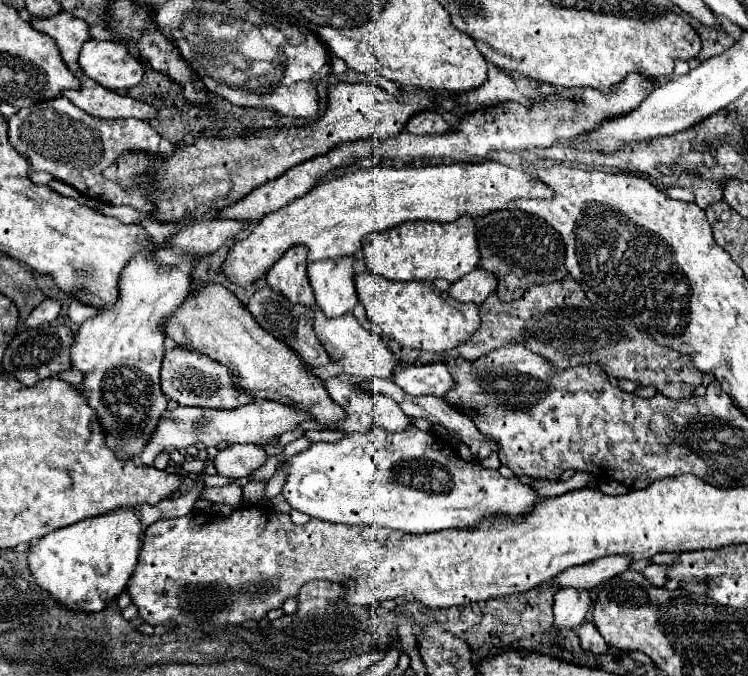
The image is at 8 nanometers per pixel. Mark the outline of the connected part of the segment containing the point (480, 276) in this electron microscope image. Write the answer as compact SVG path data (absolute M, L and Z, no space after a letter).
M475 268L469 276L453 282L449 288L449 296L459 302L475 302L481 304L489 294L497 290L497 278L493 272L485 268Z

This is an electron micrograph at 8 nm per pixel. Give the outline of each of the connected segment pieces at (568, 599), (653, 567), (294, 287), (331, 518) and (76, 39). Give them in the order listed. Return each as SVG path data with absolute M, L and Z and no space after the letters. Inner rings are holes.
M559 588L555 592L555 626L557 628L575 628L581 626L589 608L591 608L591 592L577 588Z
M649 564L649 566L643 570L643 574L645 574L645 578L649 578L653 584L665 586L665 584L669 582L667 570L669 570L667 564Z
M293 246L267 272L267 284L283 292L293 304L313 306L315 296L307 278L307 248Z
M415 426L403 432L373 428L373 432L367 434L345 434L339 442L315 442L307 450L287 458L283 468L287 470L287 480L281 494L293 510L325 522L341 522L347 526L369 524L409 534L473 526L479 524L481 518L497 514L523 516L539 500L535 490L523 486L519 478L503 478L497 470L485 470L475 462L467 462L459 456L457 448Z
M59 12L57 16L45 18L45 20L31 18L31 24L35 30L51 36L57 42L67 66L77 64L77 56L79 56L81 46L87 40L91 40L91 34L89 34L91 26L85 20L75 18L69 12Z

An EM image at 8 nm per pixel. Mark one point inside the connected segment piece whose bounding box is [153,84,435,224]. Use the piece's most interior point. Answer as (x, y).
(200, 179)

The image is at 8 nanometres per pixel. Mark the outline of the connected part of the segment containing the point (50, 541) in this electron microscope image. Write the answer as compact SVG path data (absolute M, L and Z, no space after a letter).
M117 508L113 512L105 512L101 516L93 516L89 520L71 524L69 528L51 532L49 536L43 536L41 540L37 540L37 544L33 542L31 552L29 552L29 568L31 568L35 582L47 592L51 592L65 608L99 612L107 606L109 600L113 600L125 590L131 574L135 572L137 558L143 548L143 536L145 536L145 528L141 524L137 510Z

